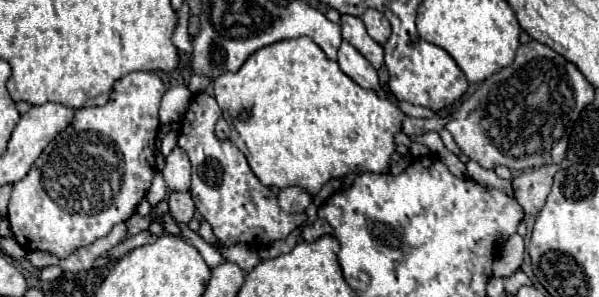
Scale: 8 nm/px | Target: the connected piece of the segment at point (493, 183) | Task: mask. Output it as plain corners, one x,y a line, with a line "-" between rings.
469,160
466,163
466,170
469,177
478,183
500,189
508,196
513,192
511,181
498,177
494,171
484,170
478,163
474,162
473,160

